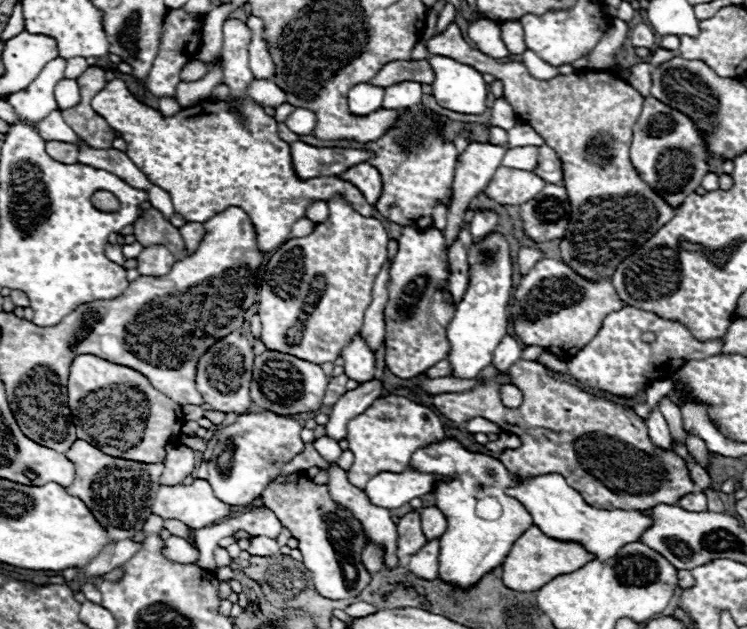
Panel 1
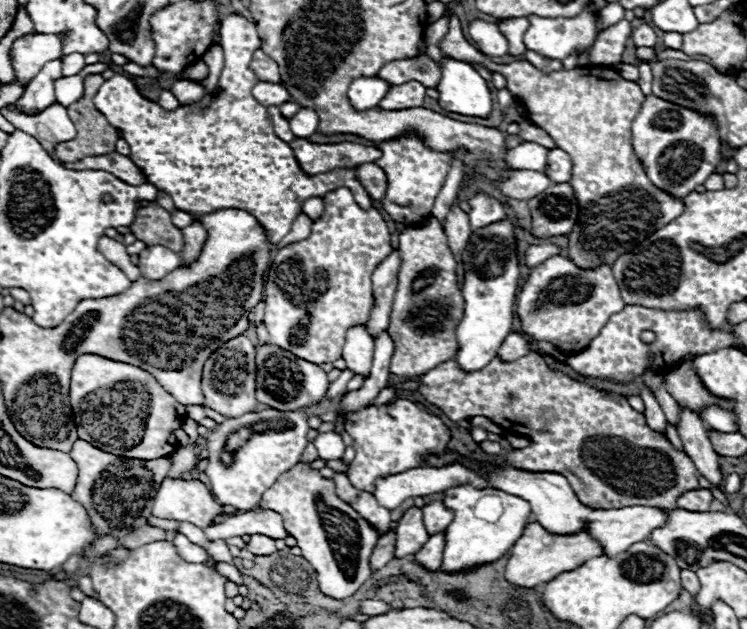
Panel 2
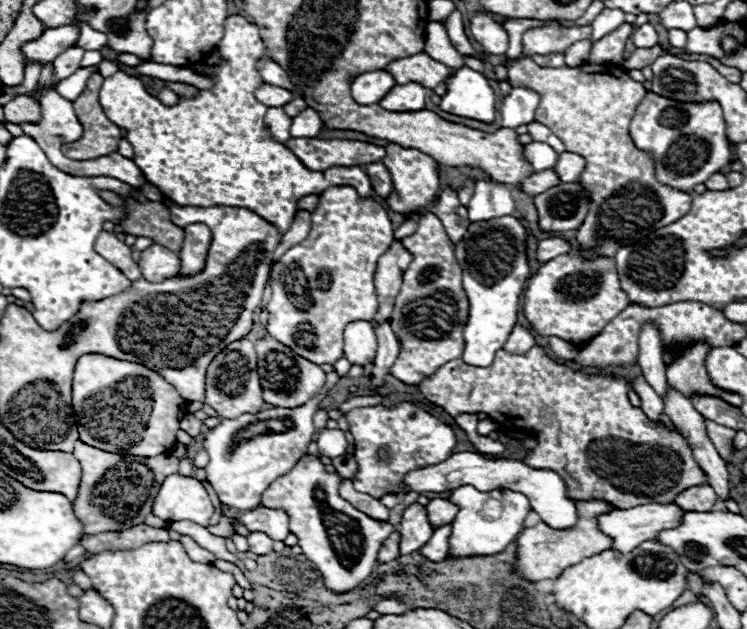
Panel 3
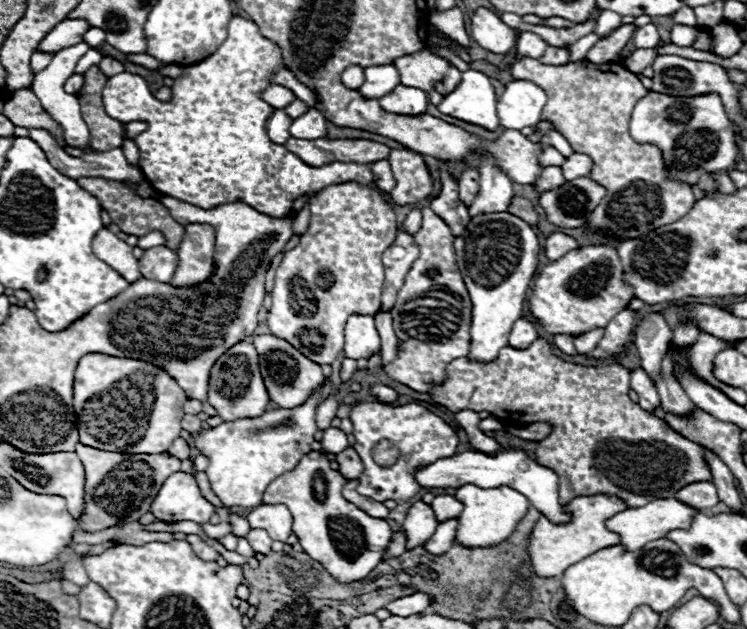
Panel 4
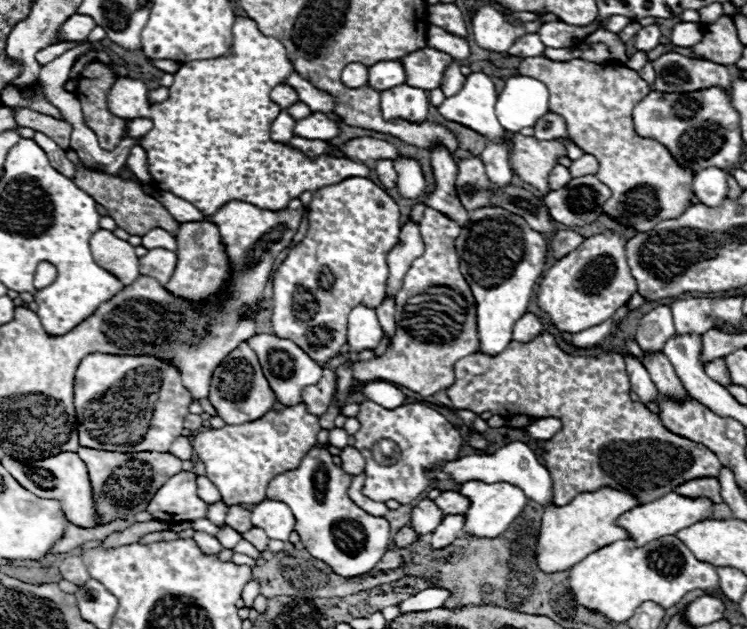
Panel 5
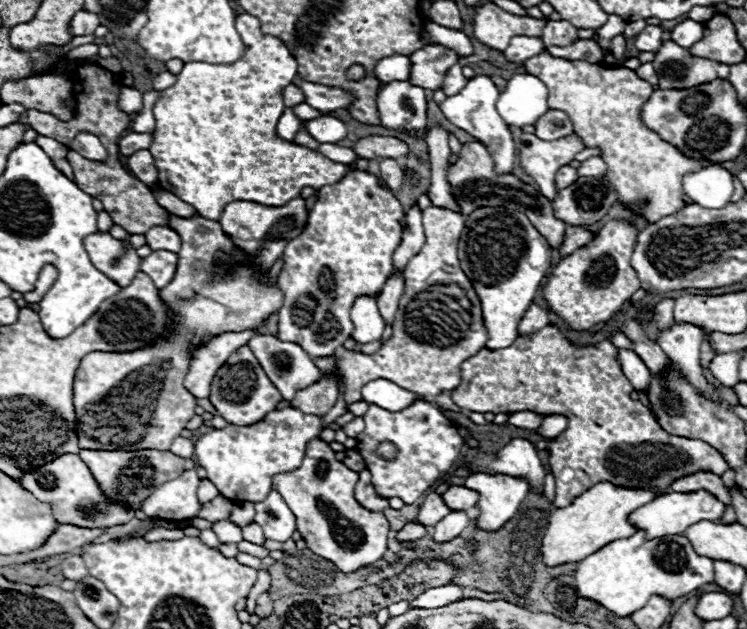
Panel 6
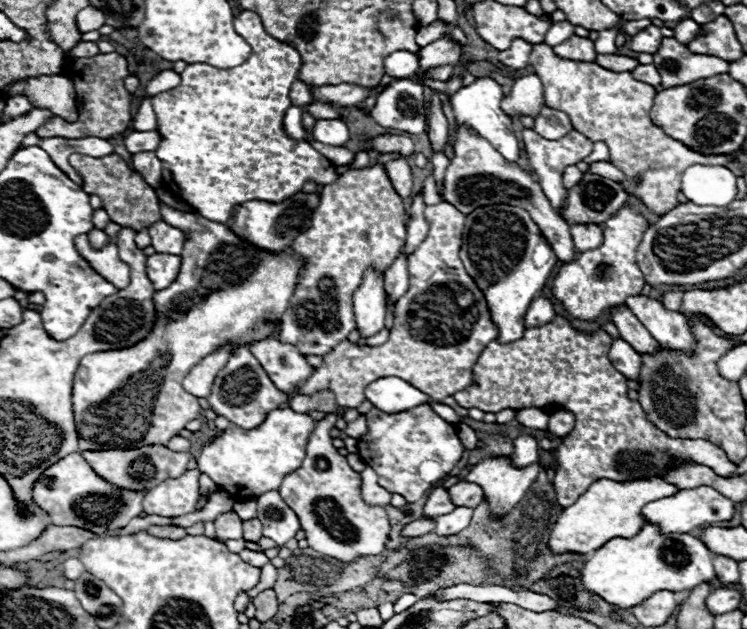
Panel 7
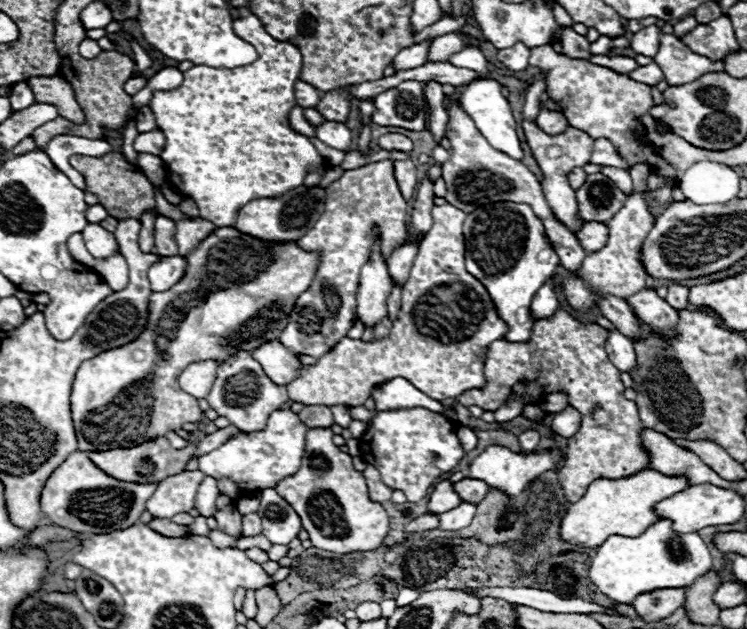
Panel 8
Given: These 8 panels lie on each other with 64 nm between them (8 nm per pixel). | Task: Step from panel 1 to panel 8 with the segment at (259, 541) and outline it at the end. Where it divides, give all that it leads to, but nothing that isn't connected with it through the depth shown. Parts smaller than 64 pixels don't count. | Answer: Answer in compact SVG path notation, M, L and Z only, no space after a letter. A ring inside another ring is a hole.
M248 514L242 518L242 534L244 536L258 536L262 532L260 516L258 514Z

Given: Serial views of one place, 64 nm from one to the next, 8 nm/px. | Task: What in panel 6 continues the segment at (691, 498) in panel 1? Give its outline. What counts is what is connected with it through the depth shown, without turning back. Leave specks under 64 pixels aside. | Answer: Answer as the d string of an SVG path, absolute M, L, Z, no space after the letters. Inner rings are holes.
M696 472L690 474L686 478L680 478L676 482L672 482L672 490L674 492L698 492L698 490L706 490L712 496L718 496L718 500L722 500L724 504L730 502L728 490L722 484L722 478L712 474L712 472Z

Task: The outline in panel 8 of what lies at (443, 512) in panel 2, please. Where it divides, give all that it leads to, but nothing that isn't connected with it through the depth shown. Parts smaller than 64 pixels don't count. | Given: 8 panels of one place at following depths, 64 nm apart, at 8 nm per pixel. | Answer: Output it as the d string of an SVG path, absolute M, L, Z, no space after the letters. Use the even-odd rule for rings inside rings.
M464 478L456 482L454 490L460 494L462 502L470 502L470 504L478 504L488 494L488 486L482 480L472 480L472 478Z

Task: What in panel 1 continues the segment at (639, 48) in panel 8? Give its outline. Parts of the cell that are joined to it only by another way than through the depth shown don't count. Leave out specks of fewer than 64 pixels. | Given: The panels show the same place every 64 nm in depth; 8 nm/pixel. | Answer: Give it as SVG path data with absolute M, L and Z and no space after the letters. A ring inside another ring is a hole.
M638 24L630 30L630 40L632 44L638 48L638 46L644 46L644 48L652 48L654 42L656 42L656 36L654 36L654 30L648 26L648 24Z

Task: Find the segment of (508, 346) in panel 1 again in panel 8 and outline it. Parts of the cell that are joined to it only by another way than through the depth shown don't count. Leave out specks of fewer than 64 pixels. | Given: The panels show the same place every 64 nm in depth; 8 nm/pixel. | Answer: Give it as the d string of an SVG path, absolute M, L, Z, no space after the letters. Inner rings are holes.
M548 280L532 298L532 316L534 320L544 320L554 316L554 312L558 310L558 296L556 296L556 288L554 282Z

